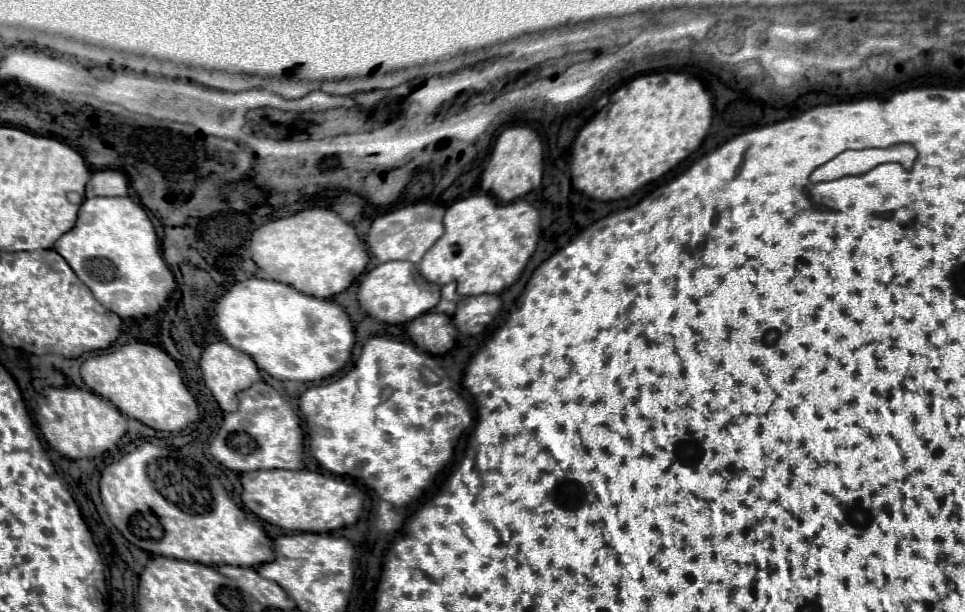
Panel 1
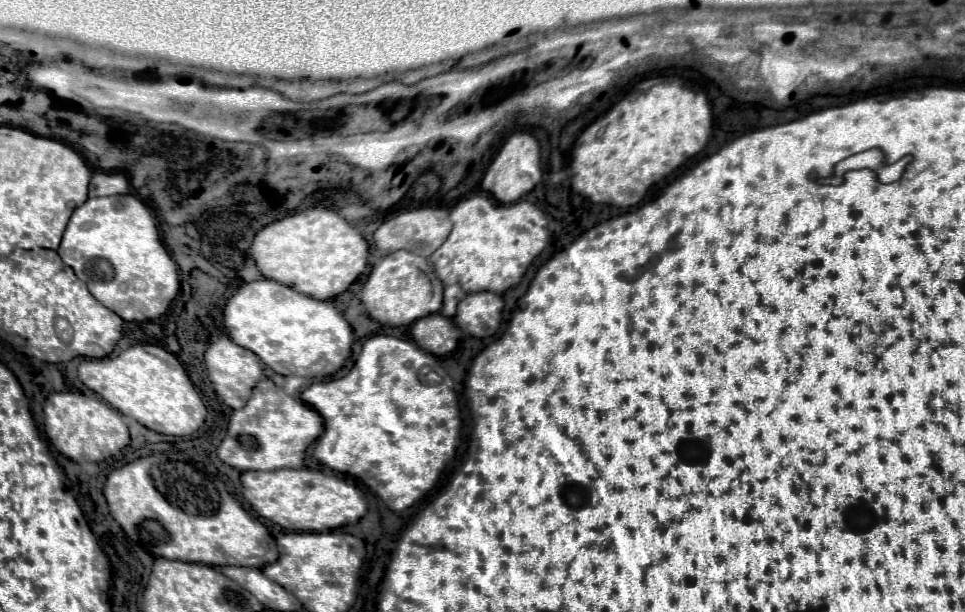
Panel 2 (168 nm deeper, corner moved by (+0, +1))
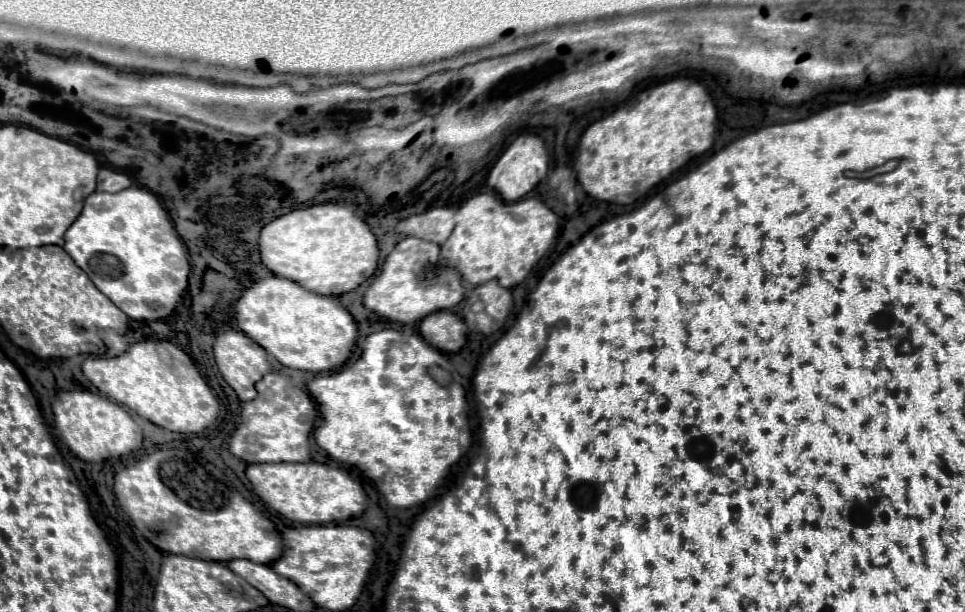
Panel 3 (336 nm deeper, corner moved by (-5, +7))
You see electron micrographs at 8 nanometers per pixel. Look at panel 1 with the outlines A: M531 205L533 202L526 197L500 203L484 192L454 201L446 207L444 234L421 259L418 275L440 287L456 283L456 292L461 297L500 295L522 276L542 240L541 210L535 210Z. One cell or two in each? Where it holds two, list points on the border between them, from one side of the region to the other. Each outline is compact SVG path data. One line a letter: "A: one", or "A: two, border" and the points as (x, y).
A: one

